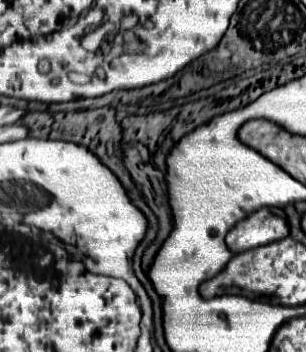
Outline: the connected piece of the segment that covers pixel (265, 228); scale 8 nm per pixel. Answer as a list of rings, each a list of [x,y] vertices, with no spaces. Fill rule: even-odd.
[[[261,208],[249,214],[249,218],[237,222],[225,242],[233,254],[239,254],[269,242],[277,242],[285,236],[289,236],[285,212],[281,208]]]

